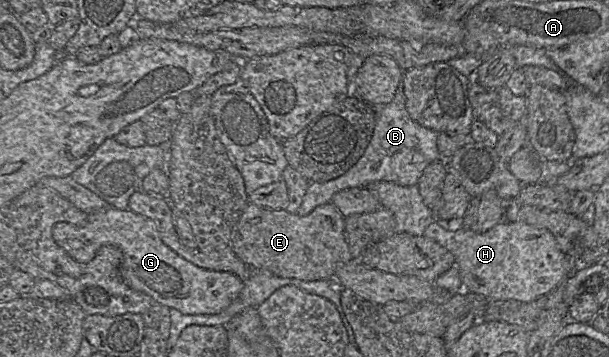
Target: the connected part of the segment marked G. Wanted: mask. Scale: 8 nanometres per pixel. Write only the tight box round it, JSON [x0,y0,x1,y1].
[52,206,244,314]

